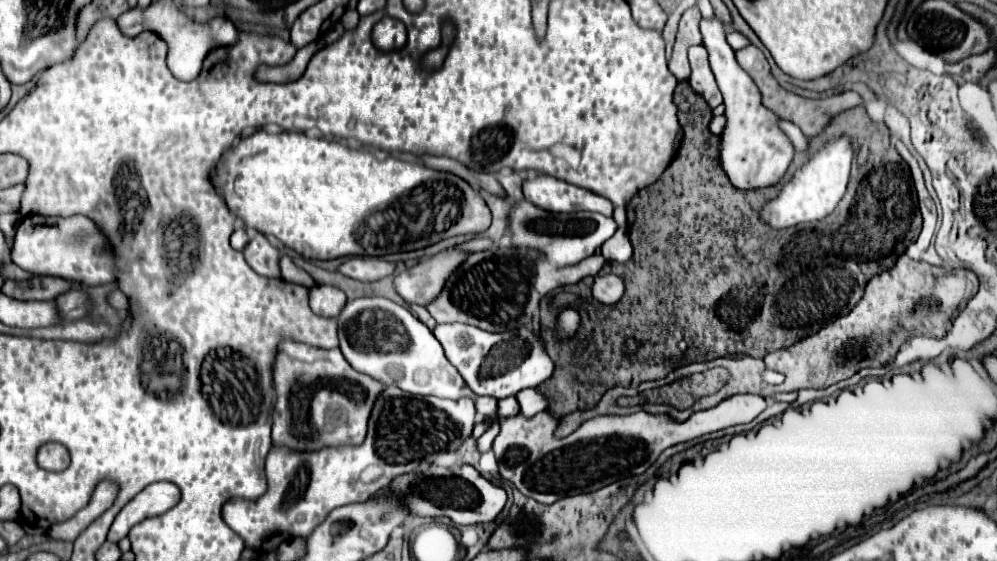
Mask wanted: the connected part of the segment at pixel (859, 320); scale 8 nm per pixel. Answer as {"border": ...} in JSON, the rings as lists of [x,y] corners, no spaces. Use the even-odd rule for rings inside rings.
{"border":[[[902,254],[894,268],[874,276],[864,290],[862,300],[852,308],[850,314],[834,320],[820,332],[796,342],[794,346],[778,352],[770,352],[764,360],[752,356],[740,358],[716,358],[706,364],[692,364],[694,372],[702,372],[714,366],[722,366],[730,372],[730,380],[712,396],[702,396],[692,408],[684,412],[674,412],[666,408],[650,406],[644,410],[650,414],[668,414],[674,422],[686,420],[696,410],[706,410],[734,394],[758,394],[770,398],[780,392],[792,392],[802,388],[828,388],[840,380],[854,376],[862,368],[880,368],[894,360],[900,344],[912,336],[932,336],[944,338],[952,328],[952,306],[954,318],[966,306],[968,298],[978,292],[978,276],[970,270],[944,270],[928,262],[916,262],[910,256]],[[766,362],[766,364],[764,364]],[[764,366],[778,370],[786,376],[784,384],[770,386],[762,382],[760,374]]]}

